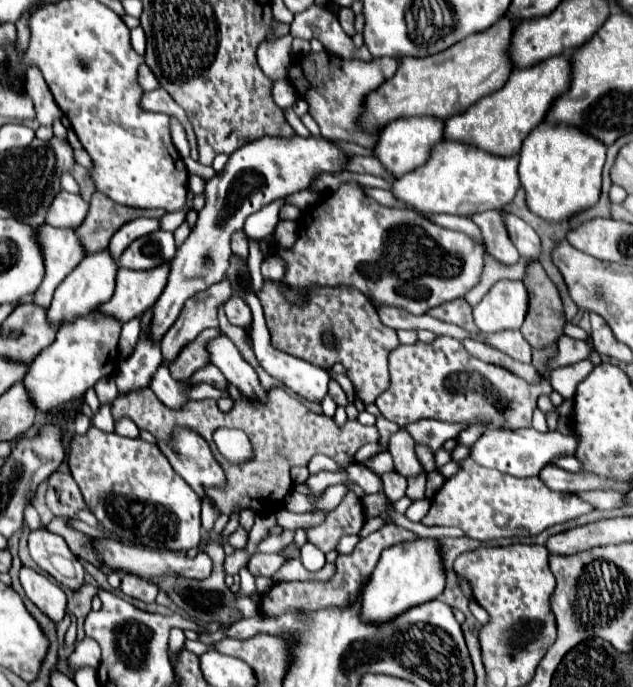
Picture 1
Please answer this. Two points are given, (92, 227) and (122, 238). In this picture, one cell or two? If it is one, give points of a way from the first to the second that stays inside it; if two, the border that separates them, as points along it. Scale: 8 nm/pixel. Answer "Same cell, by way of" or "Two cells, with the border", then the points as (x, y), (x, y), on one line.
Two cells, with the border (107, 250), (110, 239), (112, 239), (114, 233), (122, 225), (140, 217), (159, 218)

